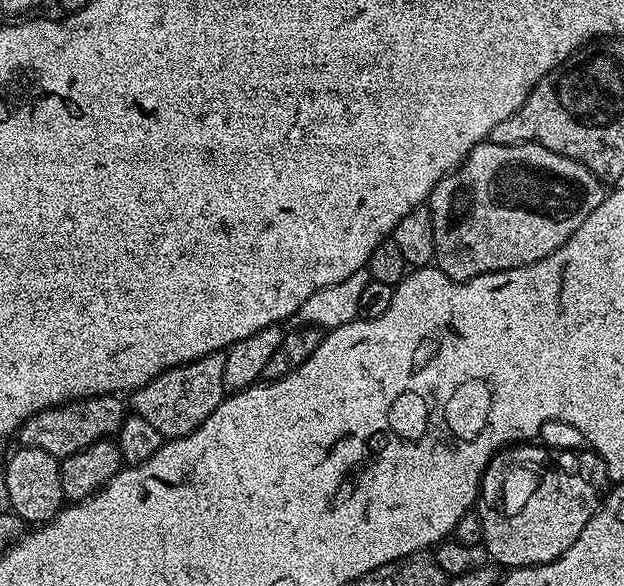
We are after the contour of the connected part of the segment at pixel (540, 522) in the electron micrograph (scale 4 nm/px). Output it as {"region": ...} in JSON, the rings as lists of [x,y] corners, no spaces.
{"region":[[[547,479],[547,485],[541,493],[537,493],[533,499],[530,499],[525,512],[519,515],[519,527],[491,527],[491,523],[483,523],[483,533],[485,548],[489,550],[489,557],[492,562],[505,569],[516,569],[518,567],[538,567],[544,563],[555,561],[583,533],[587,521],[597,512],[599,506],[599,491],[589,491],[581,479]]]}

